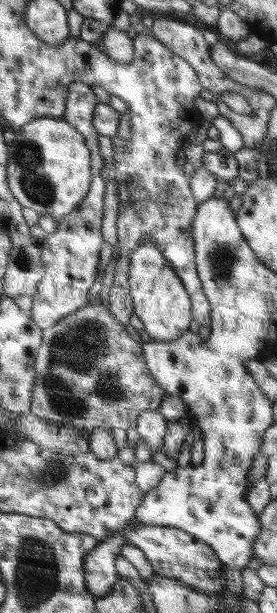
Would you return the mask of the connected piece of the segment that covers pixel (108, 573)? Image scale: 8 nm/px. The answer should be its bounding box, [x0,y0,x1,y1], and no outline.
[83,532,127,597]

